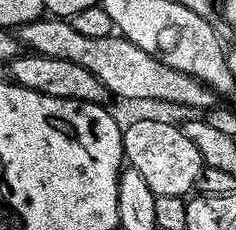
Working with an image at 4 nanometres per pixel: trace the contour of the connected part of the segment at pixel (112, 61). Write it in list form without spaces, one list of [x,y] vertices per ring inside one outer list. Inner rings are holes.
[[[41,17],[21,25],[18,38],[29,52],[74,61],[74,65],[90,69],[90,73],[94,73],[94,77],[98,77],[98,81],[102,81],[115,98],[117,95],[120,99],[157,99],[160,103],[193,107],[196,113],[204,113],[208,108],[217,106],[218,96],[202,81],[164,65],[119,33],[106,37],[85,37],[67,19]]]

